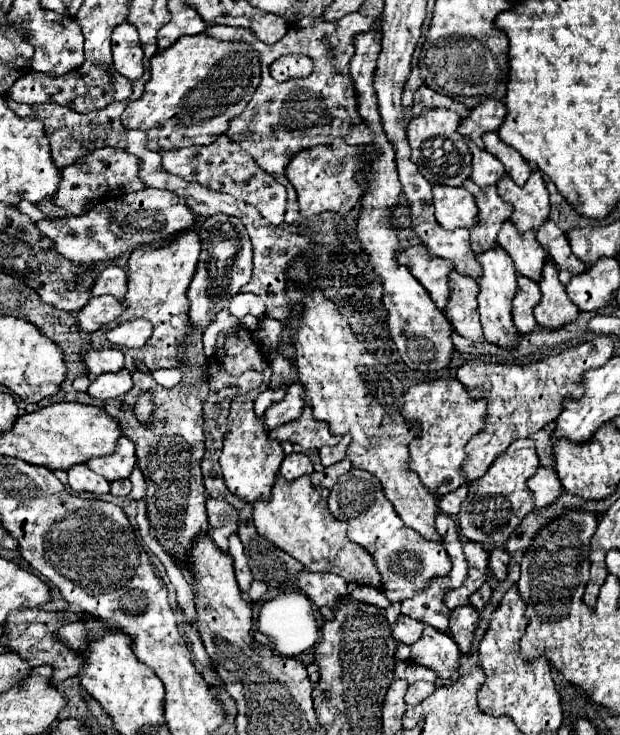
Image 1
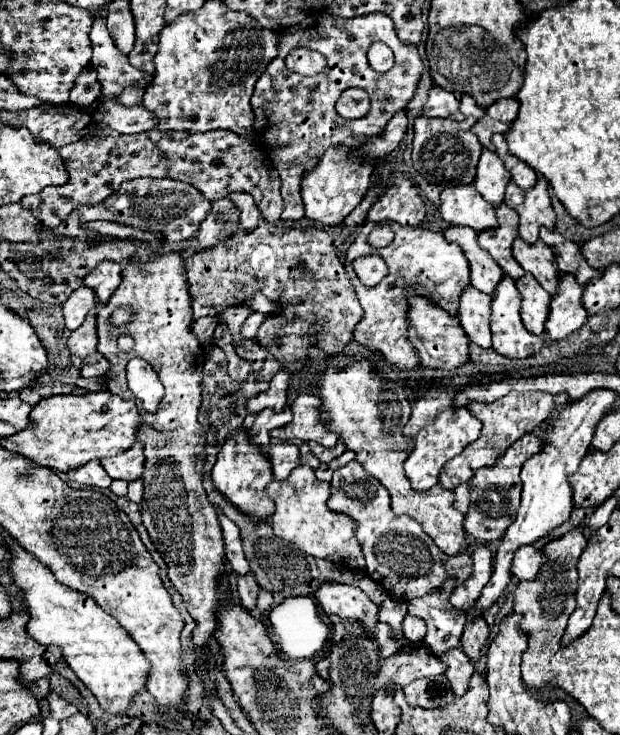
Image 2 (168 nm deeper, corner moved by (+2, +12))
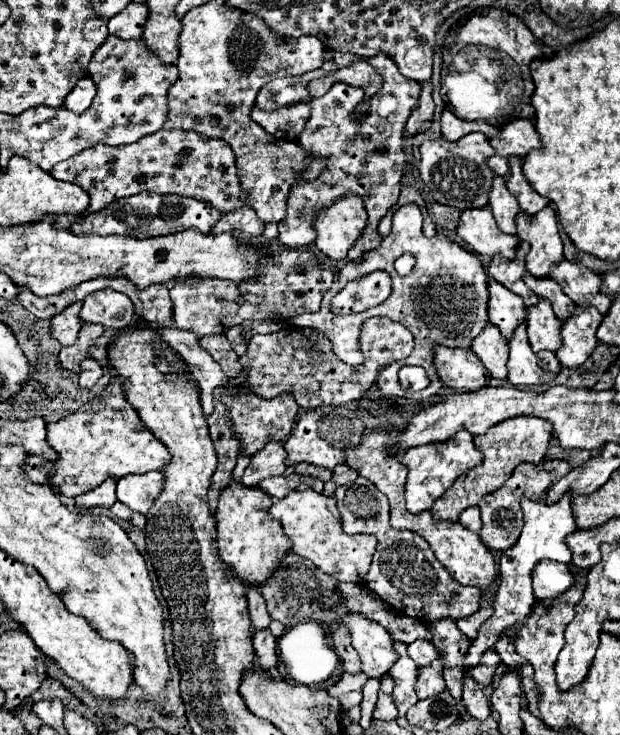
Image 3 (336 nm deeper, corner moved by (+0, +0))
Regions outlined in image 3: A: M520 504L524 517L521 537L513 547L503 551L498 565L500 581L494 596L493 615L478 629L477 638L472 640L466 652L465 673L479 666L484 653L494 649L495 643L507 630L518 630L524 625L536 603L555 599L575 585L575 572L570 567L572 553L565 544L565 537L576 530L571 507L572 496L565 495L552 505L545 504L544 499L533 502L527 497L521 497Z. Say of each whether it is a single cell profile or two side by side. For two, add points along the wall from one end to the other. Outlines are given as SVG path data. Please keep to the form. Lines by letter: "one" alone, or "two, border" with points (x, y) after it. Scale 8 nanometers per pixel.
A: two, border (569, 565), (542, 559), (533, 568), (532, 589), (539, 601)

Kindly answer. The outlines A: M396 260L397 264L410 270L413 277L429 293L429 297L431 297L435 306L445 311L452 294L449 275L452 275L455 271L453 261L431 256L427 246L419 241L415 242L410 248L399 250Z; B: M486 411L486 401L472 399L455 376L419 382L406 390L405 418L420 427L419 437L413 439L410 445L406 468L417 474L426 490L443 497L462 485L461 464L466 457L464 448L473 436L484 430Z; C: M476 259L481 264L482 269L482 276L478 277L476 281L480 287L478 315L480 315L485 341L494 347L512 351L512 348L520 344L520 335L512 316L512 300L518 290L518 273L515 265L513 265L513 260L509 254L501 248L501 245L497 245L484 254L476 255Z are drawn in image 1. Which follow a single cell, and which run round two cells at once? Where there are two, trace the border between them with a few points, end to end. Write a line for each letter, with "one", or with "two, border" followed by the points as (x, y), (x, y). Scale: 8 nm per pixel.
A: one
B: one
C: one

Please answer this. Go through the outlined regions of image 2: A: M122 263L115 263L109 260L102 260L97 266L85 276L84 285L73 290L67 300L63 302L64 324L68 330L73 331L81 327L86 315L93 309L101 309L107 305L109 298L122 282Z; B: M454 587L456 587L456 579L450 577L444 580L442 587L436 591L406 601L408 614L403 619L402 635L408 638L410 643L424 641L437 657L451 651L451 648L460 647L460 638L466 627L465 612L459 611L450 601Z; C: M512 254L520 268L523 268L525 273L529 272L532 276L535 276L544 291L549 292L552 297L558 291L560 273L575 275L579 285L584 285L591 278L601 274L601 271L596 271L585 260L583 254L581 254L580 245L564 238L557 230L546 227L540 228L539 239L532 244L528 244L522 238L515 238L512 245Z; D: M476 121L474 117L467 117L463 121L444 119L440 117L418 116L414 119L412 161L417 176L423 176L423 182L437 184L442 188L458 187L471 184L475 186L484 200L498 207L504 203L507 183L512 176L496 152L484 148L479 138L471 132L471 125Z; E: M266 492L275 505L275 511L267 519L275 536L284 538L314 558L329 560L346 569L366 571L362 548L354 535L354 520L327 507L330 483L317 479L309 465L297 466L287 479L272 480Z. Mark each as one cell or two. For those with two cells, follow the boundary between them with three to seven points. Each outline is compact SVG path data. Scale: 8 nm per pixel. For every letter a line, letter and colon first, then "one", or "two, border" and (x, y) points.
A: two, border (84, 285), (90, 287), (95, 292), (95, 298), (101, 305)
B: two, border (408, 614), (423, 620), (425, 625), (424, 640)
C: two, border (539, 239), (551, 250), (560, 272)
D: two, border (483, 146), (476, 163), (473, 182)
E: one

